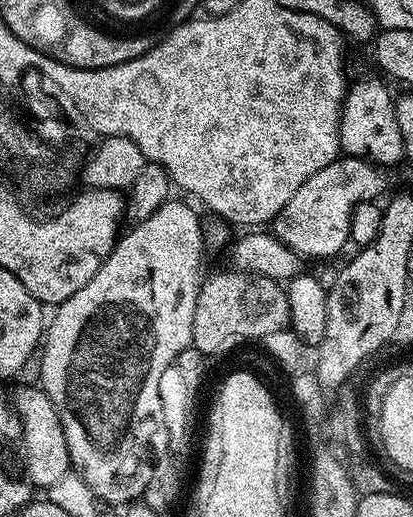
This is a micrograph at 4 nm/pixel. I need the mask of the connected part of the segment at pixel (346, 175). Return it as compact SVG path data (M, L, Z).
M340 157L335 159L321 173L313 173L293 197L289 205L273 220L273 235L284 243L290 251L300 257L327 259L335 255L343 246L348 246L351 234L349 221L351 213L359 203L378 200L383 191L383 175L378 166L366 159Z

